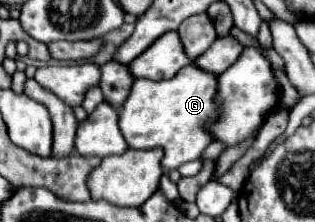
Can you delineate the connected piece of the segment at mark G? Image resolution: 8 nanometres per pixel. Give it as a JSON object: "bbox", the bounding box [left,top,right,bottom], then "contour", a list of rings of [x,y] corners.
{"bbox":[119,65,221,171],"contour":[[[187,65],[173,79],[137,79],[131,95],[119,109],[119,127],[127,145],[131,149],[155,149],[163,147],[163,167],[173,171],[187,161],[195,161],[213,143],[213,135],[207,123],[217,121],[221,109],[215,103],[217,97],[217,75],[199,69],[197,65]]]}

